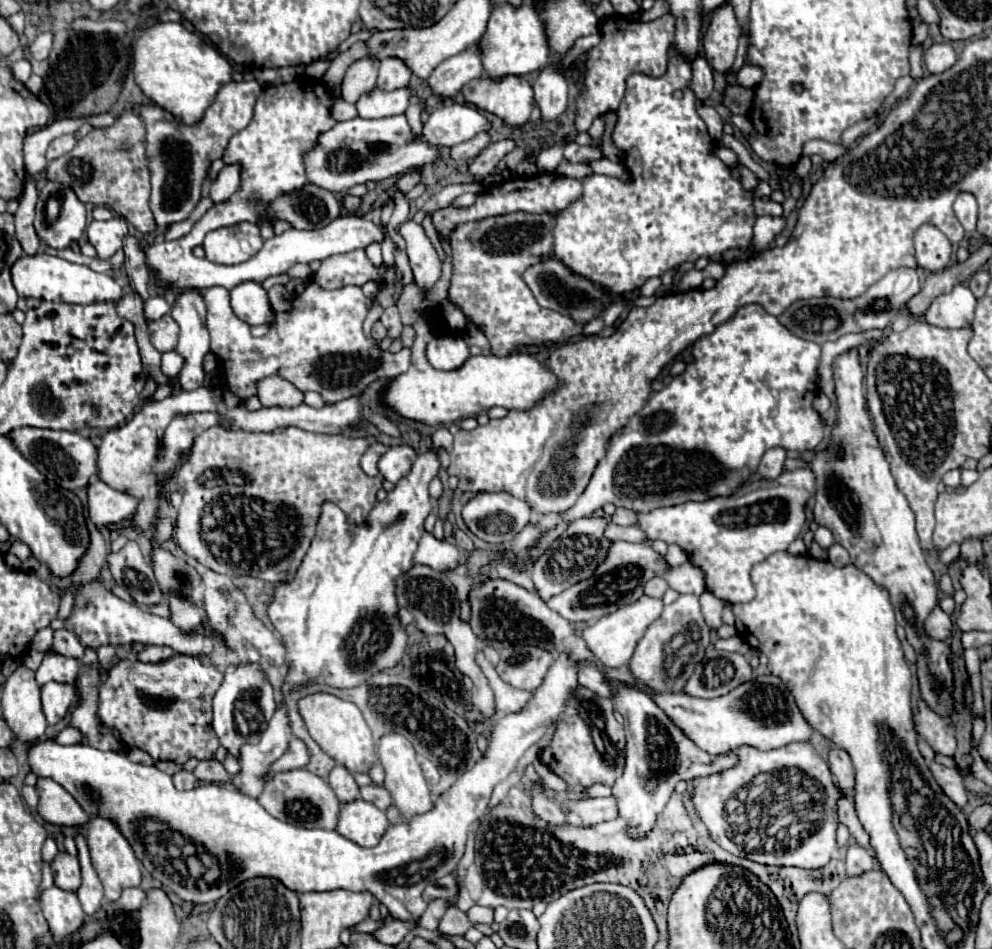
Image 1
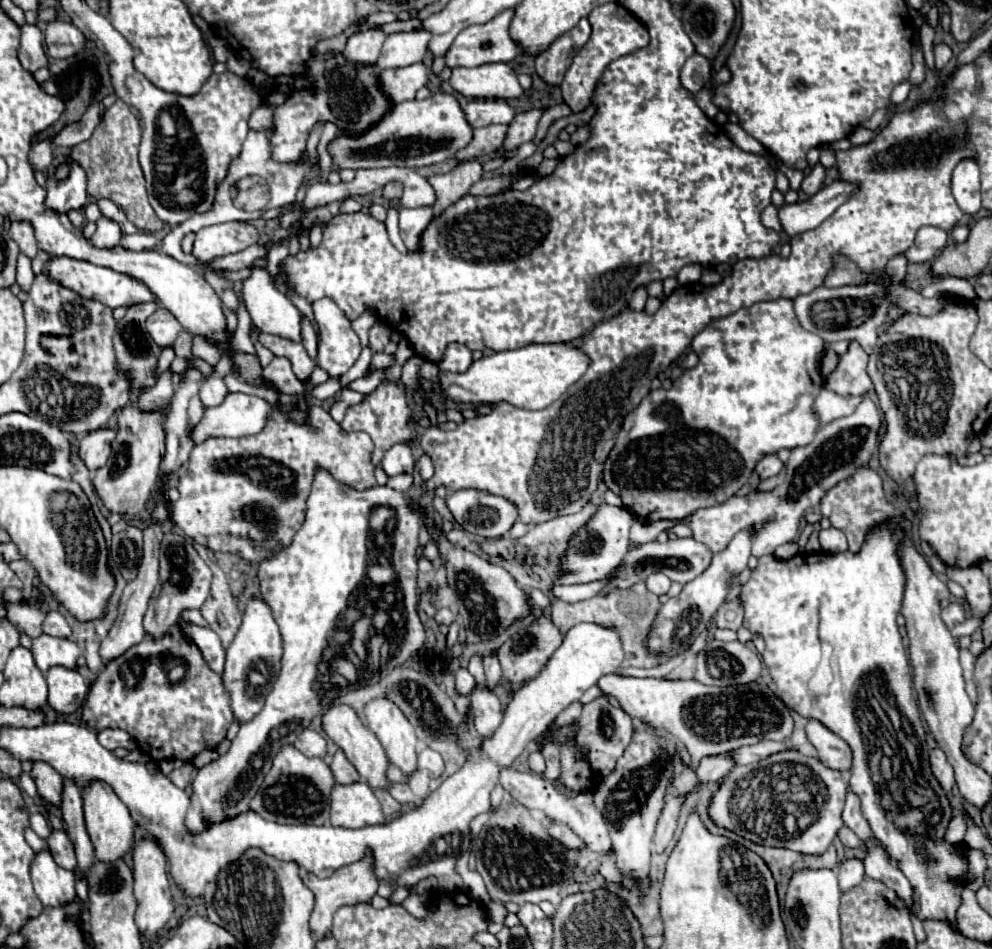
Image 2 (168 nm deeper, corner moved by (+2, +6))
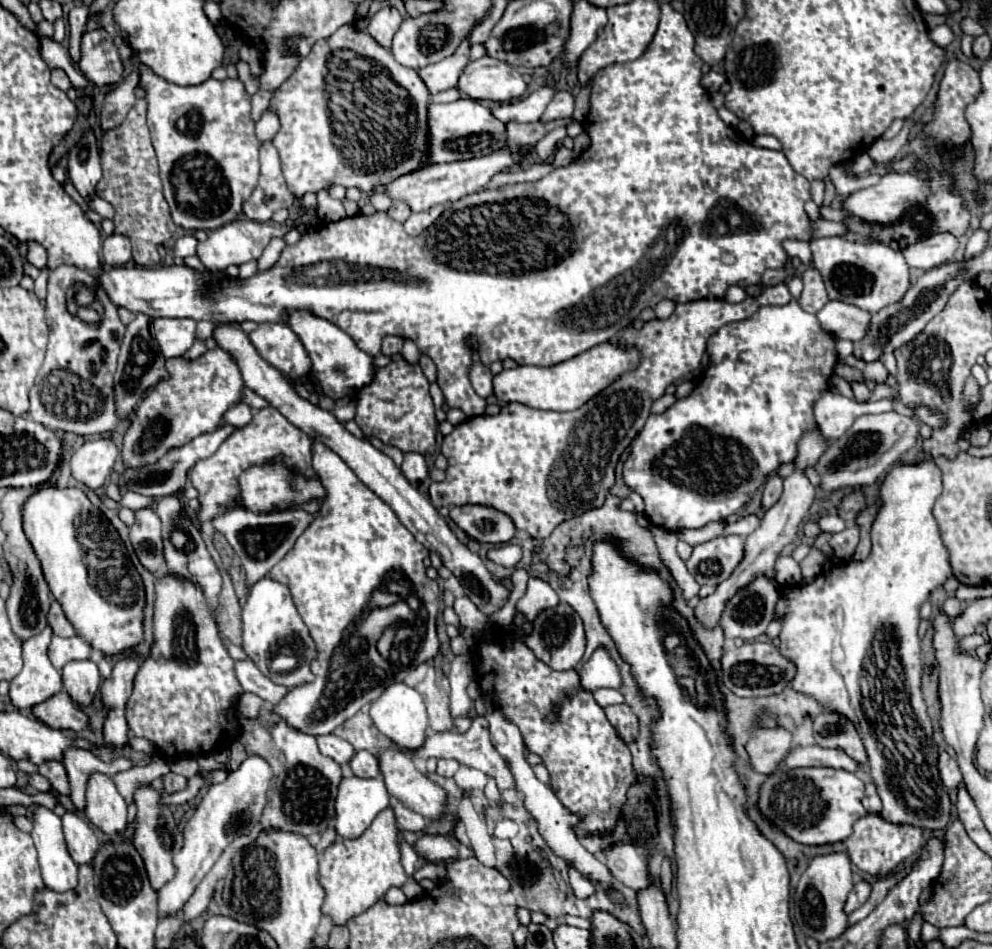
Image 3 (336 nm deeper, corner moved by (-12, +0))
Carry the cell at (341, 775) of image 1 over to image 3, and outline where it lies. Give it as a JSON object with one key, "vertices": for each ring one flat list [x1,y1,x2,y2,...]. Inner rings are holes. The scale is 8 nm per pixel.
{"vertices":[[360,750,354,754,354,758,350,760,352,772,360,778,378,778,380,776,380,764,378,764,378,756,368,752,368,750]]}

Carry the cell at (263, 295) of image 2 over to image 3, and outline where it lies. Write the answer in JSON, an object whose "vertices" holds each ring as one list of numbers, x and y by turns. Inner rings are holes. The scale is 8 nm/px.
{"vertices":[[292,312,288,318,288,326,300,336,310,360,312,360,312,374,318,378,322,390,330,398,342,398,356,394,362,386,370,384,374,378,374,358,360,350,356,342,342,332,332,322,318,318,310,312]]}

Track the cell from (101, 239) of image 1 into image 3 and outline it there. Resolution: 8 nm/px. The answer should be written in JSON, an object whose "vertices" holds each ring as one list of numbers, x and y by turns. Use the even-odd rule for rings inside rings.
{"vertices":[[112,234,102,242,102,262,110,268,124,266,132,258,130,254,130,240,126,236]]}

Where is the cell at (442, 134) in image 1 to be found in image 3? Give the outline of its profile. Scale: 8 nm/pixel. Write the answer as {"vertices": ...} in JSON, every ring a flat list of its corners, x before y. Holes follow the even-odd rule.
{"vertices":[[546,84,546,86,540,86,538,90,534,90,532,94,528,94,526,98,518,98,518,102,500,104,496,110,492,110,492,114,498,120,502,120,504,124,510,120,536,122,544,114,544,110,550,104,550,100,554,98,554,94,556,94,556,88]]}

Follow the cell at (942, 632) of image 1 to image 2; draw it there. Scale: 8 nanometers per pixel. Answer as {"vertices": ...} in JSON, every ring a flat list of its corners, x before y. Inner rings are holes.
{"vertices":[[952,602,948,608,942,610,942,622,944,622,950,630,954,628,954,624,962,622,964,618,966,618,966,608,964,608,962,604,958,604,958,602]]}

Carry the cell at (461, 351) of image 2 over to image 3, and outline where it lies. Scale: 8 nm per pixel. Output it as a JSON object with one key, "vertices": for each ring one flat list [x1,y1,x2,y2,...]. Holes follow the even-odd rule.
{"vertices":[[476,356,472,360,474,360,474,366,472,366,472,372,470,372,470,382,472,382,478,396,490,398,494,394,494,388,492,388,492,378,494,376,492,376,490,368,480,364,480,360]]}

